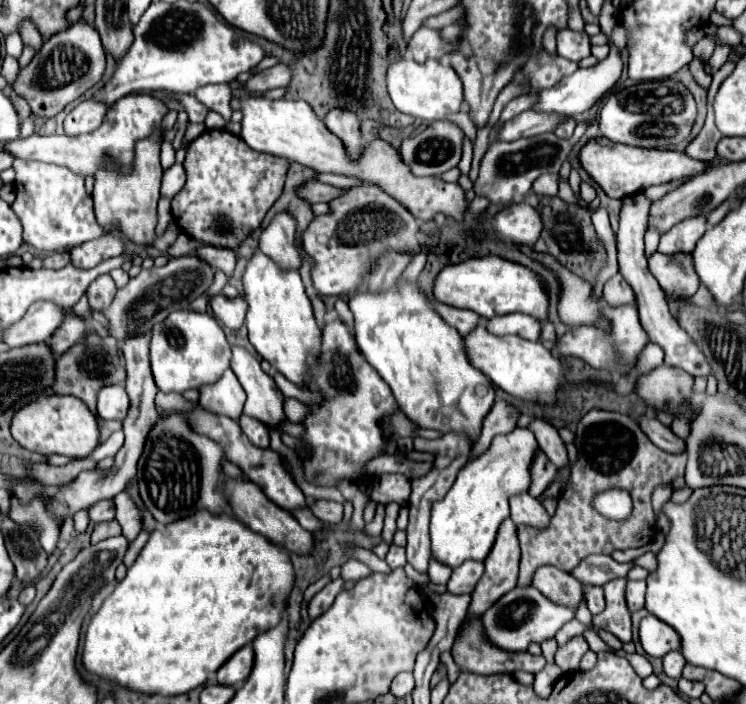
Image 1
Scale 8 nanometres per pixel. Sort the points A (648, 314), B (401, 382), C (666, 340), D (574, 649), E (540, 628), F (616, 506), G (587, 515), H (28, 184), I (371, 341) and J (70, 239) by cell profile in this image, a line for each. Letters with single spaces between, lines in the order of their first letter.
A C
B I
D
E
F
G
H J

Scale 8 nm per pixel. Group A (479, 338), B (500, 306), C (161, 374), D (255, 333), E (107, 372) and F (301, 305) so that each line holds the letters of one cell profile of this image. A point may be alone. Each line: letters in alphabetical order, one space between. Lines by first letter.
A
B
C
D F
E

